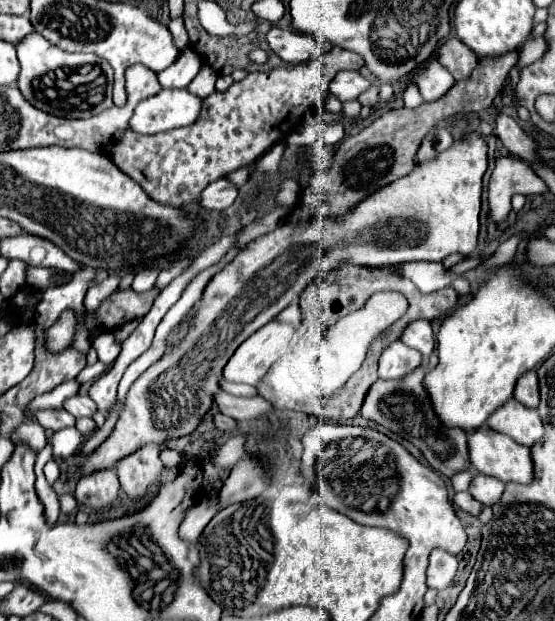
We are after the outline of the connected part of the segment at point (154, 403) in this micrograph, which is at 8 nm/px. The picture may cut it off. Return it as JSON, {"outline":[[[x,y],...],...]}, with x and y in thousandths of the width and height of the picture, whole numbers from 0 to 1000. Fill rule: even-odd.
{"outline":[[[841,214],[834,224],[820,224],[813,240],[791,246],[791,253],[784,253],[784,259],[769,259],[769,262],[751,262],[748,272],[733,282],[733,285],[723,285],[719,291],[708,291],[705,298],[694,298],[690,304],[683,304],[683,311],[668,311],[668,317],[658,317],[654,324],[647,324],[647,330],[640,330],[640,337],[632,337],[632,343],[625,343],[625,349],[596,349],[596,356],[535,356],[532,362],[524,359],[510,359],[503,362],[495,372],[459,385],[449,398],[441,398],[398,440],[391,440],[377,459],[369,462],[369,472],[366,472],[366,481],[348,494],[344,507],[348,507],[348,527],[341,533],[341,539],[330,546],[326,556],[312,559],[305,568],[297,568],[283,585],[276,585],[232,626],[229,633],[229,643],[225,643],[225,659],[218,662],[218,671],[207,684],[207,691],[200,694],[200,700],[160,733],[157,746],[150,746],[150,755],[153,762],[164,762],[164,758],[175,758],[175,755],[193,755],[193,752],[207,752],[211,742],[218,736],[225,736],[229,729],[240,729],[243,723],[250,723],[254,717],[261,713],[294,713],[297,707],[308,707],[308,704],[326,704],[326,700],[337,700],[344,694],[351,694],[351,688],[359,684],[362,671],[380,659],[384,652],[384,636],[395,630],[395,617],[391,617],[391,604],[398,604],[405,585],[413,581],[413,575],[423,568],[423,562],[449,543],[456,539],[463,530],[470,530],[474,523],[481,523],[506,498],[514,498],[524,485],[532,485],[539,478],[539,472],[546,472],[546,465],[553,465],[553,459],[560,452],[568,452],[571,446],[578,446],[582,440],[589,440],[589,433],[604,433],[604,427],[611,427],[611,420],[640,420],[640,427],[701,427],[701,424],[723,424],[723,420],[798,420],[802,414],[816,411],[816,407],[831,407],[831,411],[845,411],[856,404],[859,398],[859,375],[863,375],[863,340],[867,340],[867,308],[870,308],[870,282],[877,275],[877,230],[874,224],[863,217],[863,214]]]}

